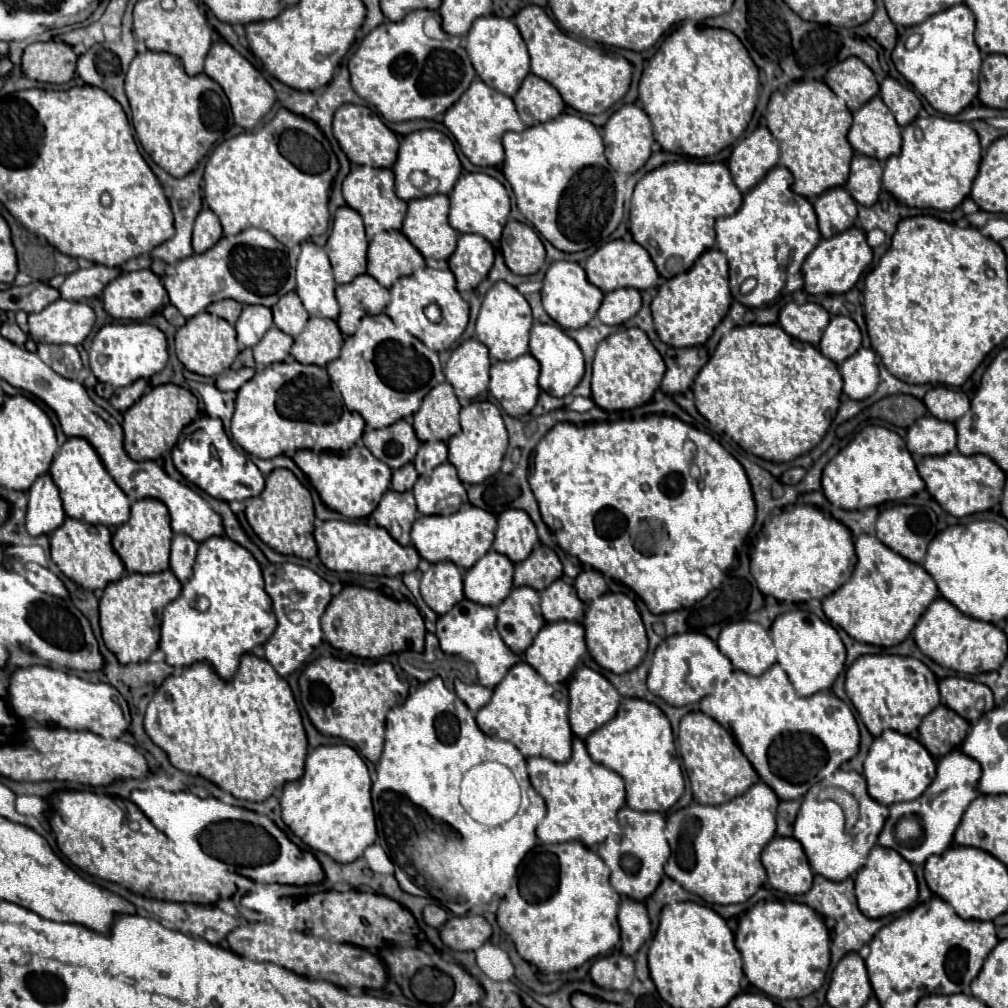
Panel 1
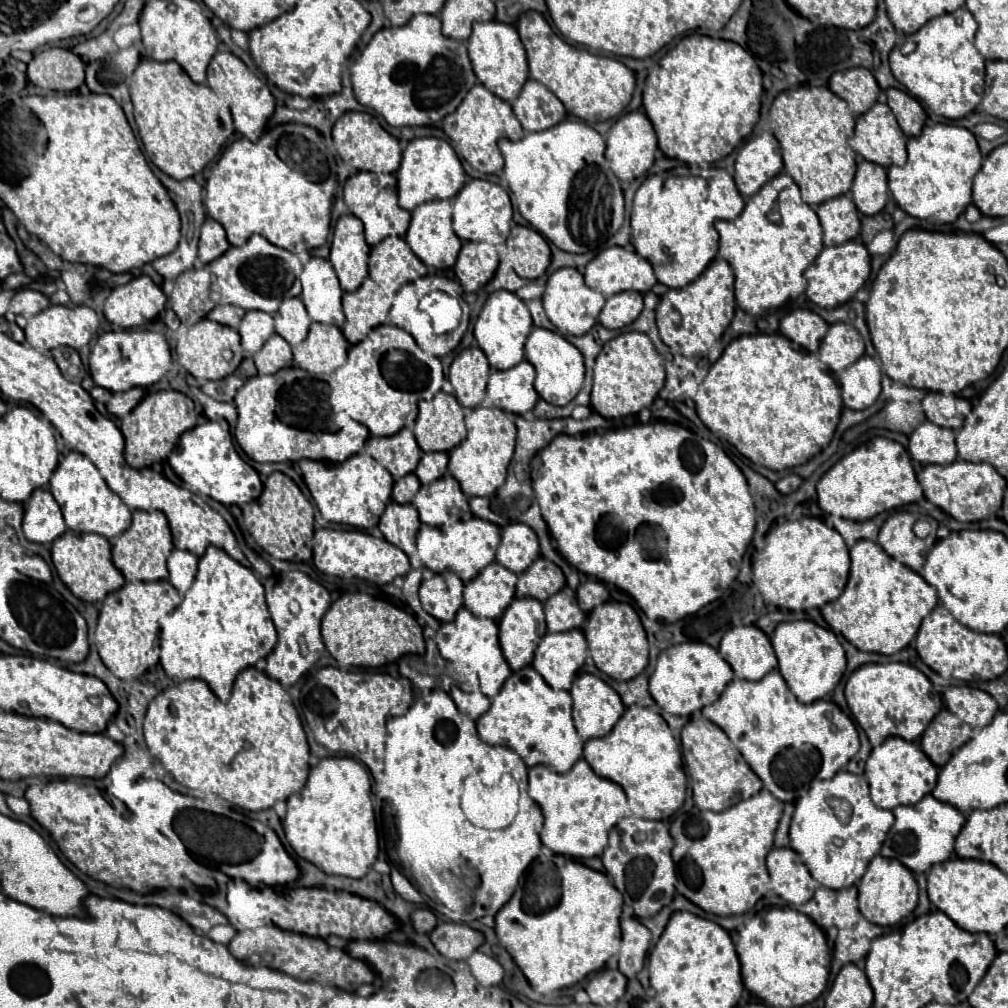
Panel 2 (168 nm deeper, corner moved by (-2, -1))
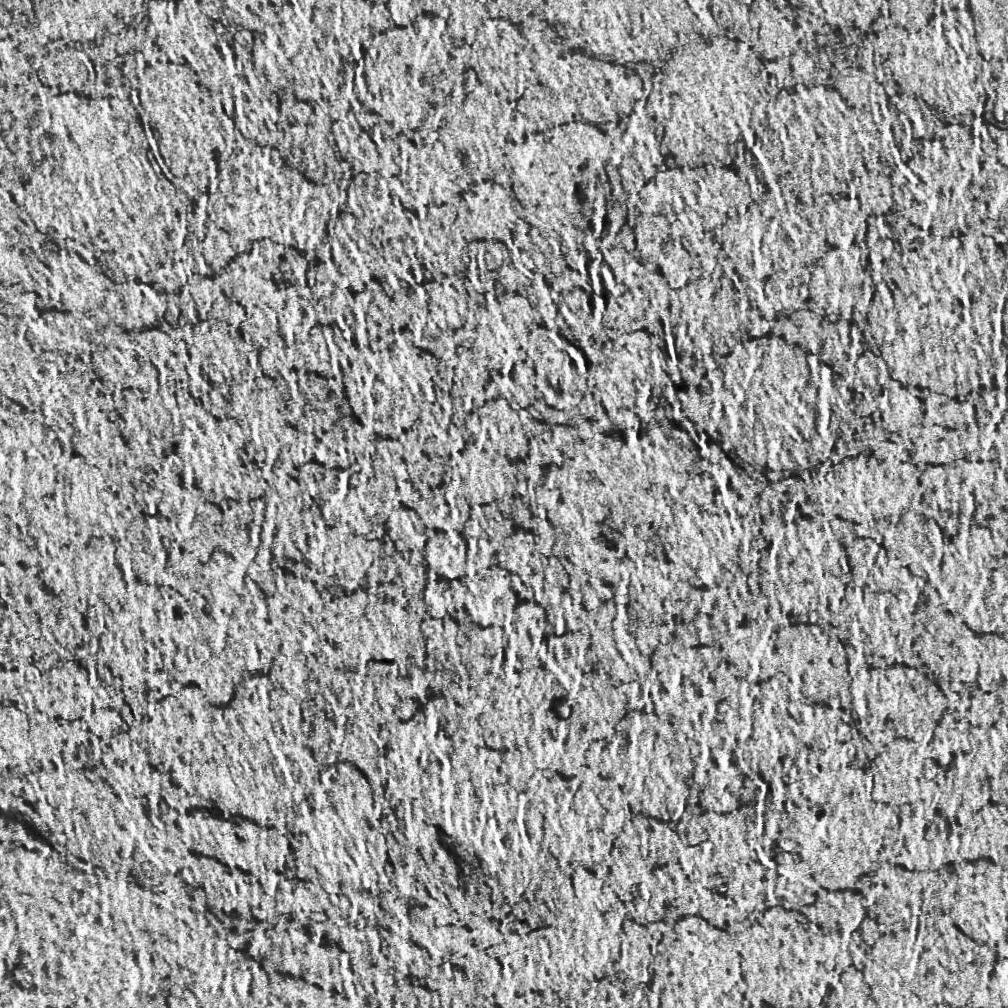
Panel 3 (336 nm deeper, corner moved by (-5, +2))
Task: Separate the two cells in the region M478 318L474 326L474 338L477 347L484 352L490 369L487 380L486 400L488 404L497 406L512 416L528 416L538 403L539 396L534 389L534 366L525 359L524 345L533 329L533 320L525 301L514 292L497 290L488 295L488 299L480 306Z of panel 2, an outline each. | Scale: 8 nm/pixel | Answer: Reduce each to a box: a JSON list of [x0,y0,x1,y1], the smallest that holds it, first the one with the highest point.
[[473,290,533,370],[486,359,539,416]]

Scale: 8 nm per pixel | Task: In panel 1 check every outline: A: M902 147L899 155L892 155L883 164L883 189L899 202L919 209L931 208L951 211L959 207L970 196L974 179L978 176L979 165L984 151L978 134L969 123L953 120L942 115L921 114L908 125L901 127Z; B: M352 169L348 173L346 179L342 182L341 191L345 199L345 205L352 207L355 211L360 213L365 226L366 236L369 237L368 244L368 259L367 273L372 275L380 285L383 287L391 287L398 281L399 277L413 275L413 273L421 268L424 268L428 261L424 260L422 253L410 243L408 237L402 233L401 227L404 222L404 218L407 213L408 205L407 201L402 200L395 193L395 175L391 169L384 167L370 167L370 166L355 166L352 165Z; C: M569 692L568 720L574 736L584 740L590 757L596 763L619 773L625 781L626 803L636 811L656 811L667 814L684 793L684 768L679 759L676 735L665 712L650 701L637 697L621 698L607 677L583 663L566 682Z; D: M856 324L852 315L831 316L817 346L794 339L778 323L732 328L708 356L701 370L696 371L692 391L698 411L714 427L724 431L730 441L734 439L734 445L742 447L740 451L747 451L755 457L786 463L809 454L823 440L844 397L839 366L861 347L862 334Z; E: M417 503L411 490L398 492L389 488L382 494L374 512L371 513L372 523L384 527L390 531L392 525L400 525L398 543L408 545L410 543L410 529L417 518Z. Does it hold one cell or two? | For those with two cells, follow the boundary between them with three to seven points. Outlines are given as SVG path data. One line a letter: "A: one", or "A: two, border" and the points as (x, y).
A: one
B: two, border (400, 230), (382, 230), (370, 239)
C: two, border (621, 698), (614, 716), (582, 739)
D: two, border (817, 346), (820, 351), (838, 366)
E: one

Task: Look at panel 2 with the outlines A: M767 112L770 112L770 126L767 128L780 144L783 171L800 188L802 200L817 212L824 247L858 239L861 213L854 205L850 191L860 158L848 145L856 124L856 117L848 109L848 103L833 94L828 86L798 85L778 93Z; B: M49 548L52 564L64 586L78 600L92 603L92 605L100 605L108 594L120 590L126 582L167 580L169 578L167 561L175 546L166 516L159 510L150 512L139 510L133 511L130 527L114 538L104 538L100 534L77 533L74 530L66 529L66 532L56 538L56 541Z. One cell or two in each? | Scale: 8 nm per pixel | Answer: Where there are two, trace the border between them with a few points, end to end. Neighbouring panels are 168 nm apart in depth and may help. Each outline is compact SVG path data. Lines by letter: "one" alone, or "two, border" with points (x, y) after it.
A: two, border (849, 194), (837, 195), (826, 199), (814, 208)
B: two, border (118, 536), (110, 545), (111, 562), (126, 581)

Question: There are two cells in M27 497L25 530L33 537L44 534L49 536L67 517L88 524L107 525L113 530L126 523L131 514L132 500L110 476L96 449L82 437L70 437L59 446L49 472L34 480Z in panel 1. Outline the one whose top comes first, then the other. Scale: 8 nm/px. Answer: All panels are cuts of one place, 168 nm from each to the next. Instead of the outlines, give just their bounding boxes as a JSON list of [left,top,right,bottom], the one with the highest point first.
[[49,437,132,530],[25,472,67,536]]

